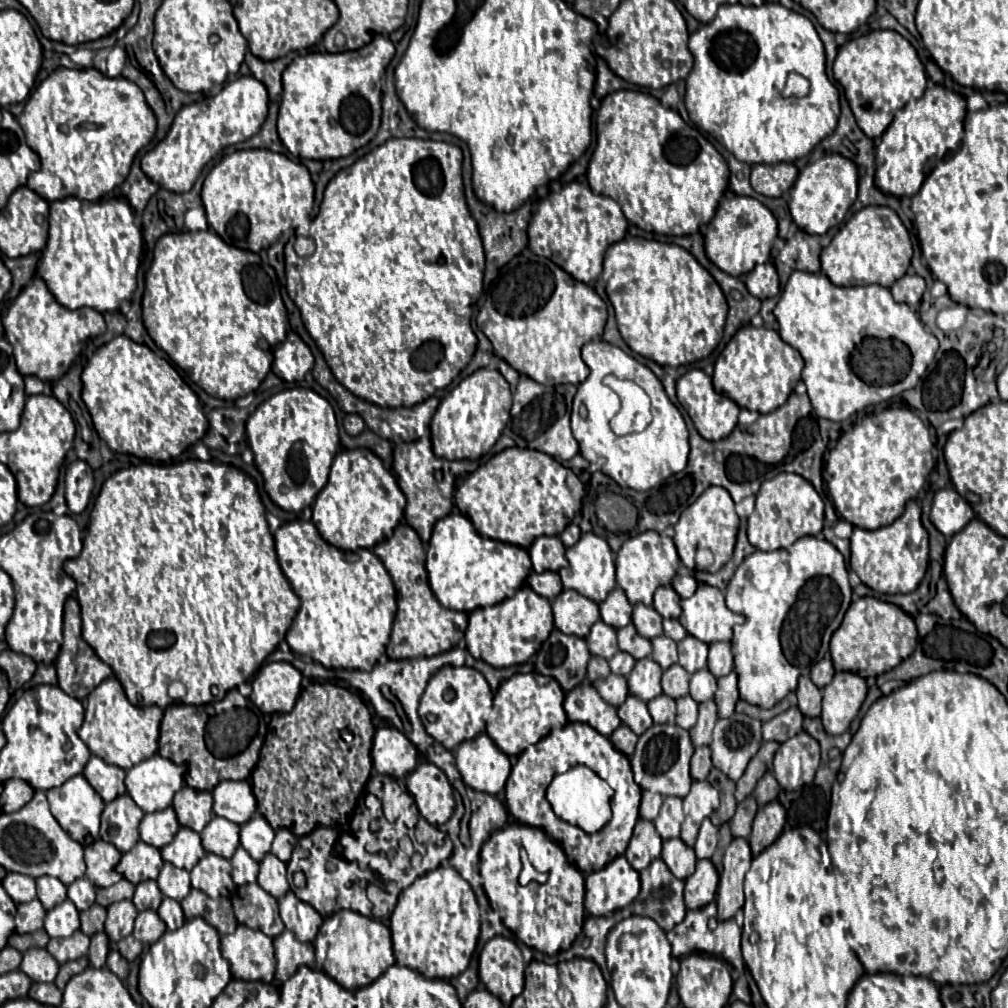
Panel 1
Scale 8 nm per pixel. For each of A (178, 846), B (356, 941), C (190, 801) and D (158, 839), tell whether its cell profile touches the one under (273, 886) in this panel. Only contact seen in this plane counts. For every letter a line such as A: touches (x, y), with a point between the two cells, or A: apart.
A: apart
B: apart
C: apart
D: apart

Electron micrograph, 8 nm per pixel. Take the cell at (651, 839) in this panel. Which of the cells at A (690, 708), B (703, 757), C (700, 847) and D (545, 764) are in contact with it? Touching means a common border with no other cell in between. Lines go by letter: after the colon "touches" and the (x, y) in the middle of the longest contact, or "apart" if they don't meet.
A: apart
B: apart
C: apart
D: touches (631, 836)

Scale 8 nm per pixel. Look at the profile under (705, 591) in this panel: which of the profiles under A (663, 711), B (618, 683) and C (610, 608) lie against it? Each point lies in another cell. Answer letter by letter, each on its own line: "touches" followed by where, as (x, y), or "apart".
A: apart
B: apart
C: apart

